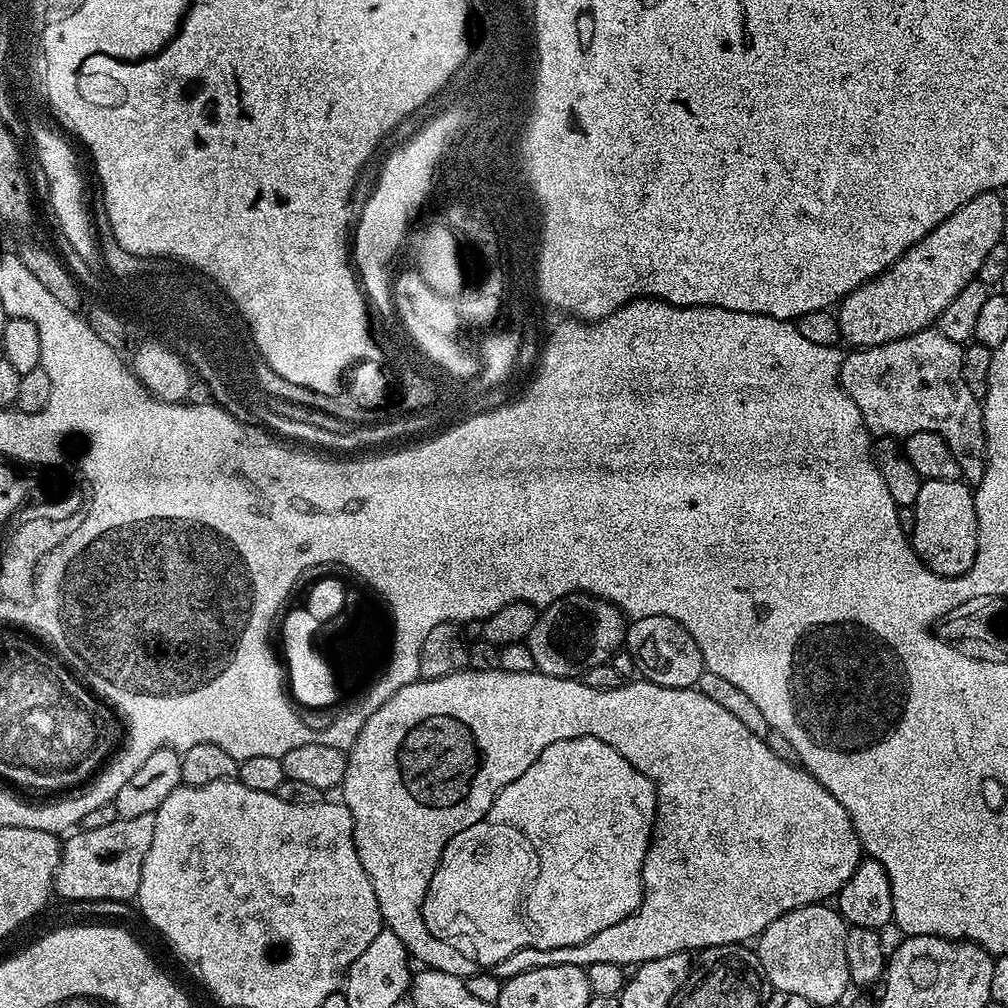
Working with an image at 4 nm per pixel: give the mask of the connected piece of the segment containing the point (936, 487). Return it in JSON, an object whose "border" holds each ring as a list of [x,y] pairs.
{"border":[[[963,479],[925,480],[914,505],[914,530],[910,543],[915,559],[939,576],[961,576],[974,566],[978,546],[976,498]]]}

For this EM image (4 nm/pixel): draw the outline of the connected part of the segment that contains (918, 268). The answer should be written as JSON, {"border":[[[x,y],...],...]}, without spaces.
{"border":[[[994,191],[983,192],[970,198],[966,206],[962,206],[957,212],[950,214],[950,218],[934,226],[934,230],[930,230],[930,234],[926,234],[922,242],[906,249],[904,255],[881,276],[875,276],[844,297],[836,312],[841,341],[845,345],[852,344],[848,346],[853,349],[873,348],[879,344],[901,340],[910,334],[918,334],[923,328],[933,327],[942,310],[946,310],[946,306],[950,306],[950,302],[958,298],[958,290],[979,277],[982,258],[986,258],[986,254],[990,254],[990,250],[994,250],[994,246],[1001,243],[1003,236],[1000,235],[1004,232],[1004,204],[1000,201],[1000,196],[999,191]]]}

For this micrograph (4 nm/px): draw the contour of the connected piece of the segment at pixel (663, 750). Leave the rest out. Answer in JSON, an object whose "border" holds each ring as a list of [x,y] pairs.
{"border":[[[467,667],[462,672],[455,672],[437,680],[417,678],[411,684],[402,686],[389,700],[382,702],[382,706],[378,706],[378,710],[374,710],[370,718],[366,718],[366,726],[362,726],[362,734],[358,734],[358,738],[347,753],[348,765],[342,785],[342,793],[344,792],[342,802],[354,818],[354,846],[358,850],[362,870],[366,870],[370,878],[370,886],[374,886],[374,898],[378,898],[378,910],[384,919],[384,927],[398,934],[398,938],[402,938],[402,946],[406,946],[408,955],[413,961],[421,960],[424,968],[442,970],[442,974],[454,974],[461,978],[476,973],[478,969],[473,960],[466,958],[466,954],[454,950],[454,946],[446,946],[446,942],[434,938],[434,934],[426,930],[426,922],[422,918],[422,906],[428,893],[430,878],[434,878],[434,870],[442,858],[442,850],[448,840],[454,838],[454,834],[482,820],[491,809],[491,804],[496,801],[497,794],[508,783],[514,782],[526,770],[530,770],[530,766],[546,746],[559,740],[569,740],[579,736],[598,738],[614,746],[614,750],[618,750],[618,754],[622,754],[626,762],[630,762],[639,772],[646,774],[646,778],[650,778],[656,786],[654,831],[652,840],[648,843],[648,853],[640,875],[642,881],[640,909],[630,914],[630,918],[602,930],[602,934],[594,934],[594,938],[578,946],[566,946],[554,950],[541,948],[521,950],[520,956],[512,956],[512,960],[494,969],[496,975],[501,978],[517,976],[531,968],[545,968],[559,964],[573,964],[583,969],[587,969],[588,965],[594,962],[614,962],[621,966],[635,966],[651,960],[661,960],[666,958],[666,954],[691,953],[692,948],[703,950],[723,944],[752,942],[764,933],[766,926],[770,926],[774,918],[782,918],[782,914],[807,904],[831,901],[840,888],[846,886],[850,874],[854,874],[854,870],[860,865],[862,859],[860,839],[850,822],[850,814],[842,810],[842,802],[838,802],[838,798],[834,798],[834,794],[830,794],[830,790],[826,790],[826,786],[816,781],[803,766],[782,762],[782,758],[778,758],[778,754],[770,750],[767,739],[750,734],[750,730],[746,730],[746,726],[742,726],[742,722],[738,722],[738,718],[734,718],[730,710],[722,710],[718,702],[710,702],[710,698],[706,698],[706,694],[702,694],[696,688],[667,688],[652,684],[643,678],[636,678],[631,682],[621,682],[614,690],[594,690],[586,686],[580,678],[547,676],[537,671],[510,674],[501,668],[479,672],[476,668]]]}

